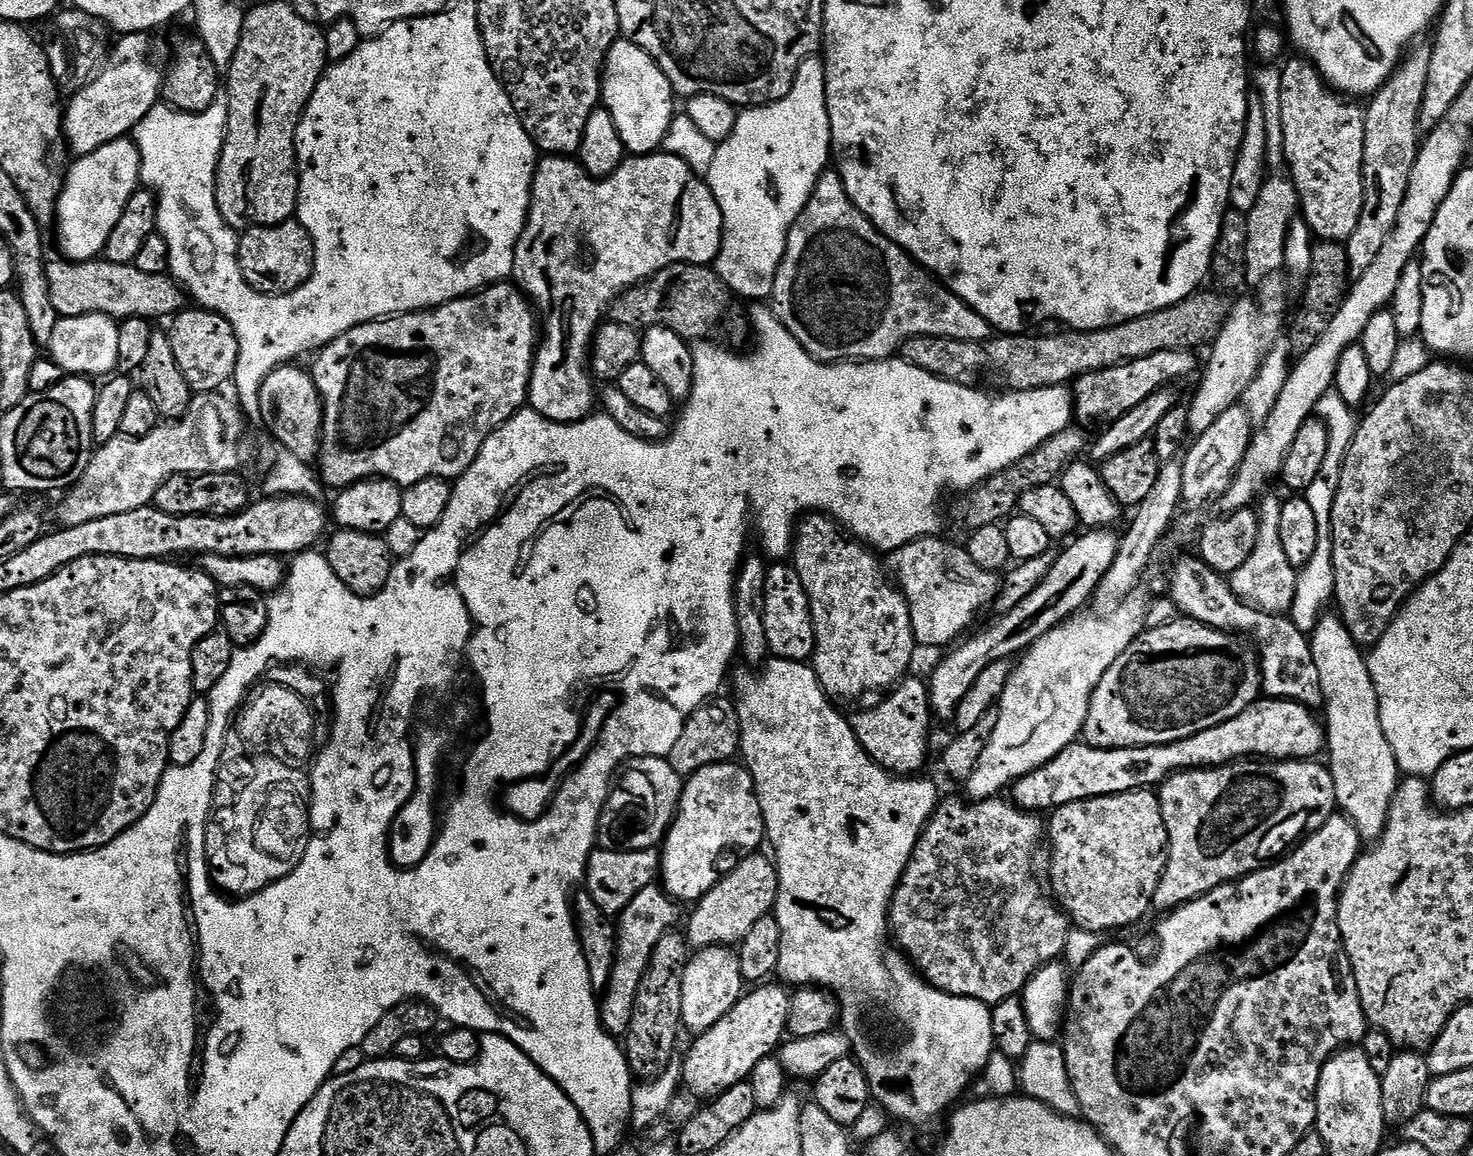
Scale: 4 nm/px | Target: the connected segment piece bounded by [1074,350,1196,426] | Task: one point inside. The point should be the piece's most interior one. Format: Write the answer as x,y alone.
1106,394

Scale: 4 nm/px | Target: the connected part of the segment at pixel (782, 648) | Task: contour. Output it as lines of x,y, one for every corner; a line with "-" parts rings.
776,562
766,578
765,628
769,653
778,660
811,661
816,653
816,631
812,625
812,607
799,574
788,562

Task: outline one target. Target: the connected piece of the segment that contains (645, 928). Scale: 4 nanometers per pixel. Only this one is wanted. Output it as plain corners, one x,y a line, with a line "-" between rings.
659,883
646,886
646,890
638,893
638,898
626,906
626,910
618,917
616,937
618,938
618,954
612,982
606,989
608,997
598,1004
600,1026
613,1038
627,1037
630,1030
630,1018
634,1018
634,1002
638,998
638,988
642,986
642,978
650,966
650,958
654,948
667,932
677,927
676,919
680,912
677,901
673,900

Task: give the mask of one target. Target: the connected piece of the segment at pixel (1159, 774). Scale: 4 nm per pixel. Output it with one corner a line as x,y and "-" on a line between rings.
1257,698
1250,706
1246,706
1246,710
1242,710
1242,714
1238,714
1218,726
1210,726
1210,730
1190,734
1190,738
1182,738
1178,742
1147,744
1137,748
1095,748
1089,744
1077,742
1066,746
1066,750
1062,750
1053,760
1046,762
1040,769
1026,774
1012,784
1010,796
1015,804
1026,812
1048,814
1070,802
1089,800
1099,796
1113,796
1123,792
1152,790
1170,779
1176,772
1220,768
1224,764
1235,764
1249,758
1259,758
1264,762
1269,760
1311,760
1319,757
1319,752
1323,753
1326,748
1326,728
1321,717
1319,715
1316,717
1316,715
1317,713
1313,709
1293,700

